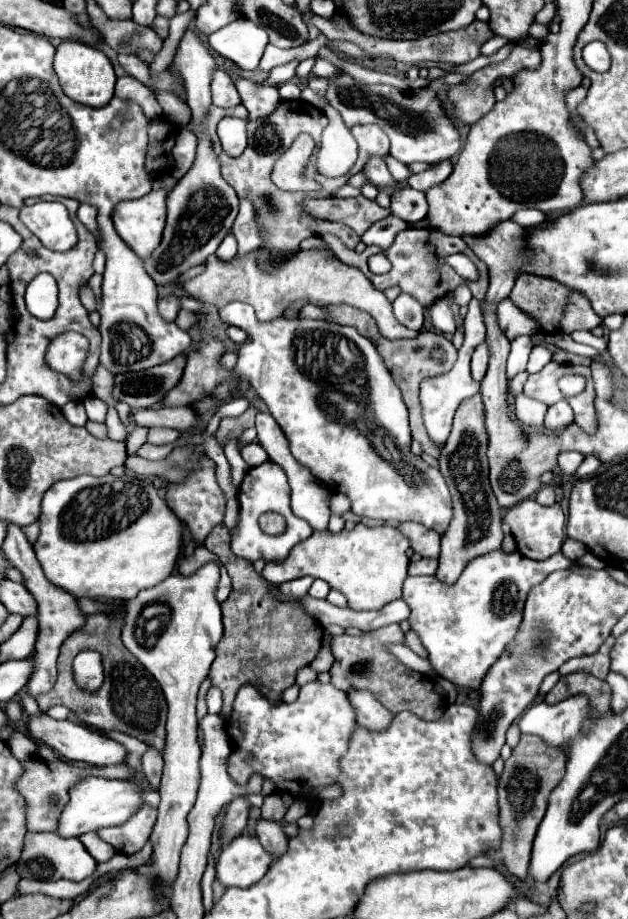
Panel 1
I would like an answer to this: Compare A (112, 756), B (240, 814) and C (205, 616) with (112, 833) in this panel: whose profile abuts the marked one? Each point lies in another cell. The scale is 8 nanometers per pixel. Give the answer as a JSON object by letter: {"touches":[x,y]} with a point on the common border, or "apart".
{"A":"apart","B":"apart","C":{"touches":[154,824]}}

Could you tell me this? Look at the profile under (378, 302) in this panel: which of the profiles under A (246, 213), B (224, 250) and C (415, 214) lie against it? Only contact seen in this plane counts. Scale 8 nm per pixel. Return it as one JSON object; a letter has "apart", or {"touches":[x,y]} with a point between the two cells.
{"A":{"touches":[248,251]},"B":{"touches":[225,259]},"C":"apart"}

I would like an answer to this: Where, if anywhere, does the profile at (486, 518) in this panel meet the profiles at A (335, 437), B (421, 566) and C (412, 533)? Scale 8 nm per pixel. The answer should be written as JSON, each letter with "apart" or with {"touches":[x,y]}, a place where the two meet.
{"A":{"touches":[450,499]},"B":{"touches":[436,568]},"C":{"touches":[440,547]}}

